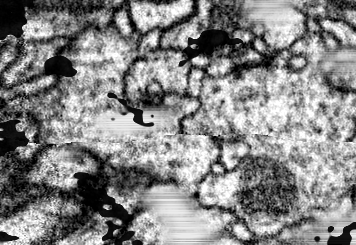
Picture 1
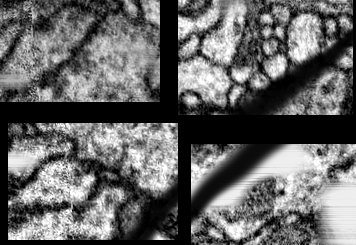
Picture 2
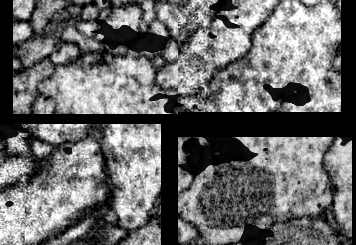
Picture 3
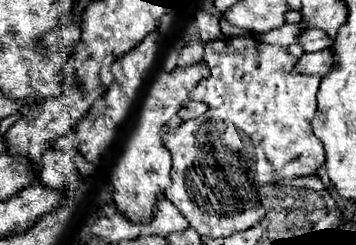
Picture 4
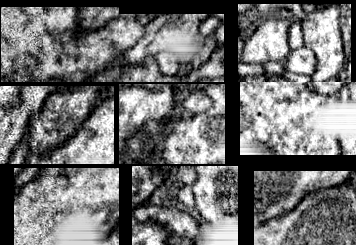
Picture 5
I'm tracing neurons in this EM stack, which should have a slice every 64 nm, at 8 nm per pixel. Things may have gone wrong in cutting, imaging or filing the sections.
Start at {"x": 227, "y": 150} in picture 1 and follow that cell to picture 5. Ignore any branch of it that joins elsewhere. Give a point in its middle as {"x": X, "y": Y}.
{"x": 197, "y": 103}

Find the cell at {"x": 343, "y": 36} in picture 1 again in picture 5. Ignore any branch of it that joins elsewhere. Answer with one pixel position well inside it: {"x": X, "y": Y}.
{"x": 322, "y": 31}

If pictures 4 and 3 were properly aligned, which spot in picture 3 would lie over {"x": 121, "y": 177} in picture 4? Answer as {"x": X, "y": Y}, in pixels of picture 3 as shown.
{"x": 126, "y": 181}

